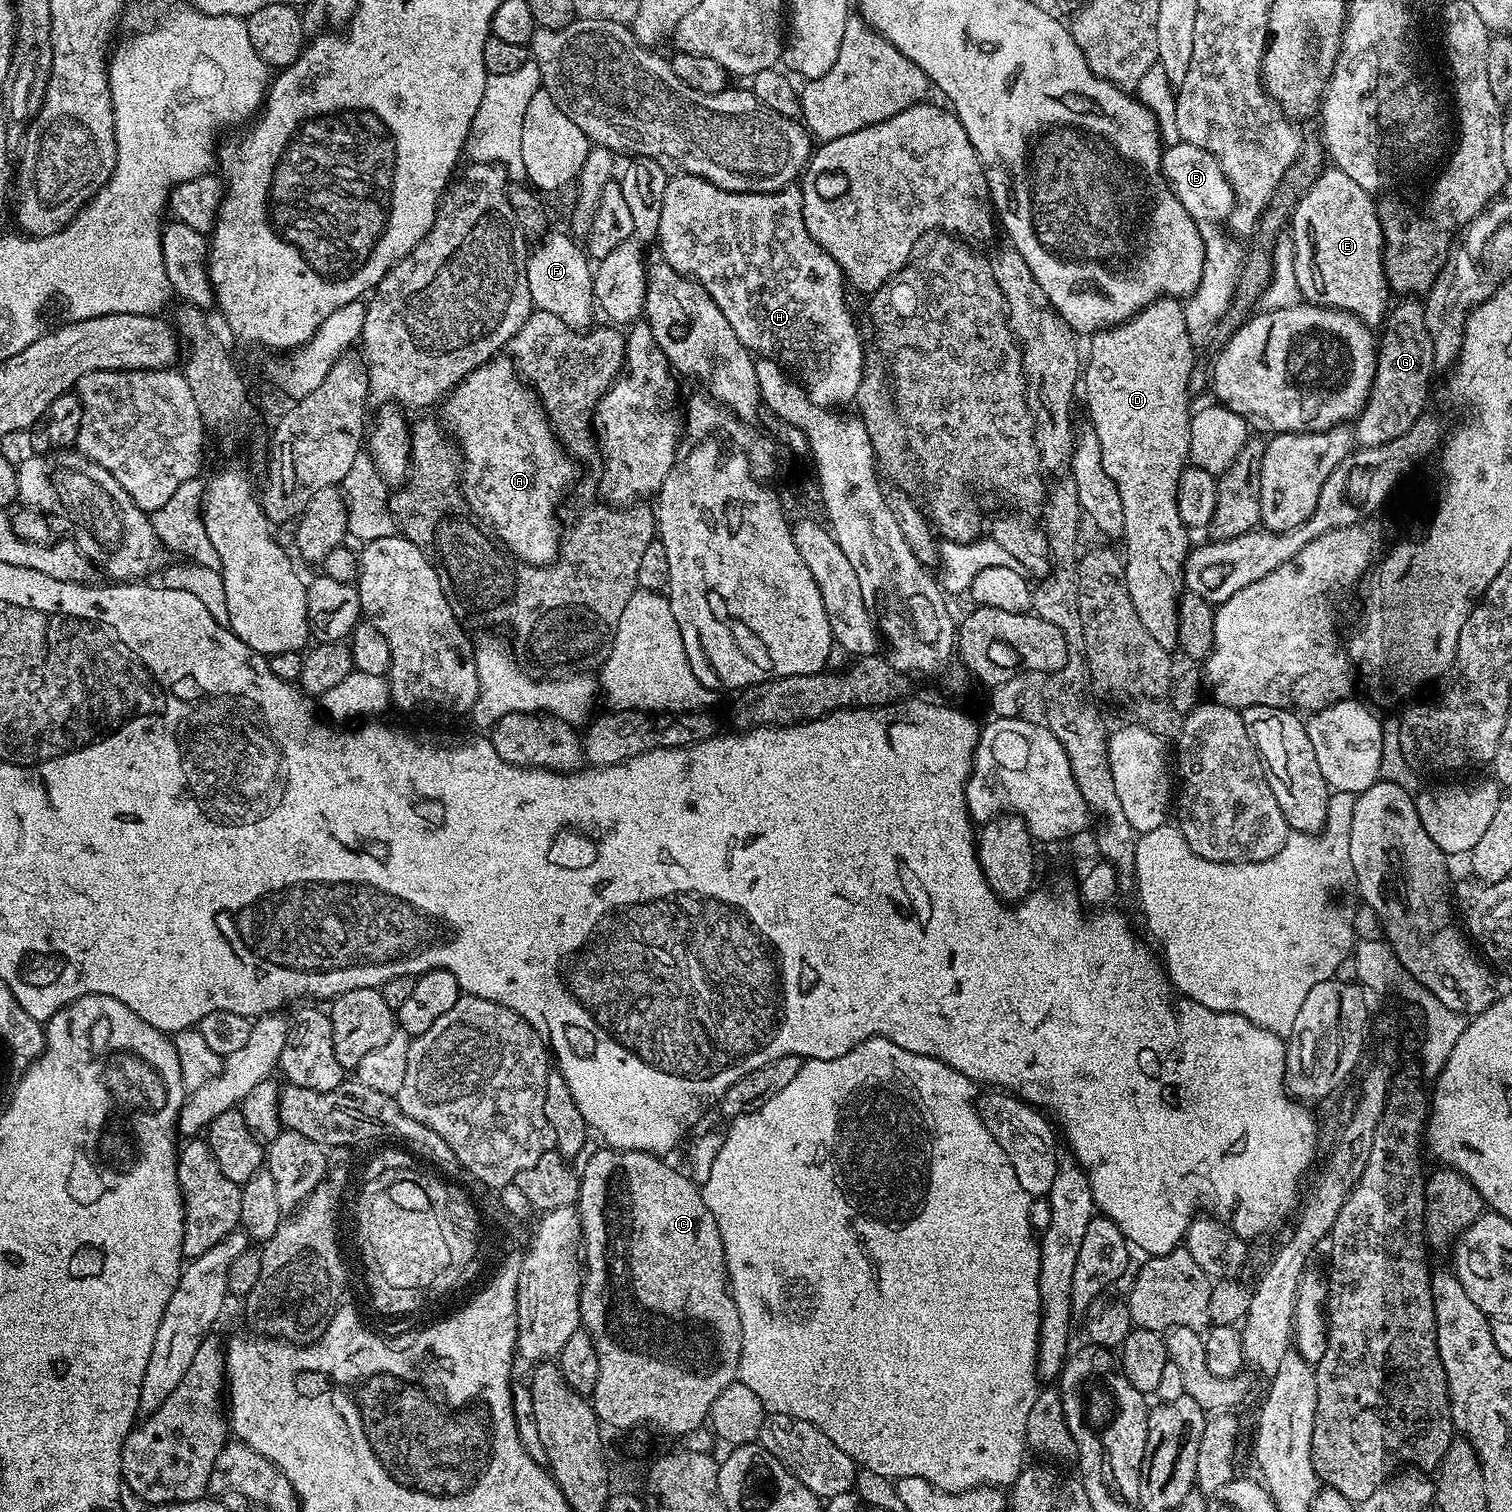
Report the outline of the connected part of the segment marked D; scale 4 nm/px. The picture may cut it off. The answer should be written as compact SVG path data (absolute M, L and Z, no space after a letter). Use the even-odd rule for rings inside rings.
M1179 299L1155 300L1124 323L1115 324L1112 328L1104 328L1095 333L1091 337L1092 349L1089 352L1087 349L1086 363L1082 368L1082 400L1084 396L1084 404L1088 407L1087 419L1094 426L1094 434L1098 434L1098 446L1102 446L1102 466L1106 466L1106 474L1110 474L1110 478L1114 478L1114 486L1118 486L1118 494L1122 498L1122 522L1124 523L1122 559L1124 562L1124 581L1128 587L1130 602L1134 602L1134 610L1138 610L1138 618L1142 618L1142 626L1146 626L1146 630L1150 630L1150 638L1154 638L1154 642L1158 642L1158 646L1169 650L1177 647L1177 632L1179 630L1177 603L1184 588L1184 563L1190 551L1190 543L1188 544L1190 530L1178 514L1176 491L1178 490L1180 475L1184 473L1190 460L1188 447L1190 446L1192 412L1190 407L1188 408L1188 396L1190 397L1188 382L1192 377L1193 368L1197 367L1198 364L1198 360L1196 360L1196 349L1198 348L1187 330L1183 310L1184 305Z

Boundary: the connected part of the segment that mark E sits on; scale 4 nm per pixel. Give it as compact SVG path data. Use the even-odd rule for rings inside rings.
M1335 166L1325 167L1319 178L1295 201L1290 232L1291 228L1294 278L1298 278L1301 297L1309 304L1323 304L1325 308L1339 308L1341 312L1358 316L1363 324L1379 325L1390 307L1390 289L1384 273L1384 231L1373 193L1362 190L1354 178L1342 174Z

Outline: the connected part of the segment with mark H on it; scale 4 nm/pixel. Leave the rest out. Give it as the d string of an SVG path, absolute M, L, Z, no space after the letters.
M676 174L669 179L666 194L662 198L662 219L658 221L656 234L658 245L660 244L659 255L670 266L674 266L674 270L697 280L706 290L706 294L710 294L710 298L714 298L714 302L718 302L718 310L722 310L726 322L730 322L734 334L738 334L738 338L746 345L749 352L780 364L780 367L795 377L812 402L820 407L840 410L844 408L843 404L851 405L855 401L858 386L862 386L862 378L866 371L864 344L860 341L856 320L852 317L851 310L848 309L847 298L844 297L844 288L846 289L844 272L838 266L838 262L834 262L834 258L830 258L830 254L826 254L826 250L822 250L822 246L818 246L818 242L814 242L814 238L806 230L804 194L799 187L789 186L777 192L731 192L714 186L714 182L703 180L701 176Z

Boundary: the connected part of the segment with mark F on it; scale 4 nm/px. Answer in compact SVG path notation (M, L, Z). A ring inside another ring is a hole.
M549 231L537 243L536 249L528 252L528 265L526 266L526 282L530 286L530 298L533 305L541 312L549 312L558 318L562 318L562 322L566 322L566 326L587 330L593 327L592 308L594 312L594 297L592 294L592 274L593 265L588 265L588 256L567 236L564 232Z

